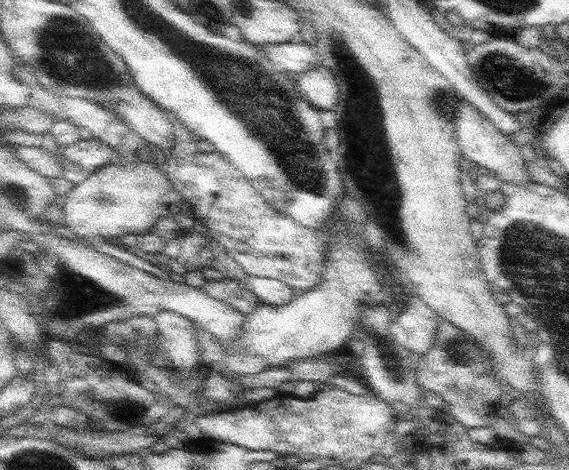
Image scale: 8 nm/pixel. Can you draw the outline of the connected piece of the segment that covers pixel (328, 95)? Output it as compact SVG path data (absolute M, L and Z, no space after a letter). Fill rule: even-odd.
M318 62L306 73L300 73L302 95L319 110L334 110L339 100L339 83L335 73Z

